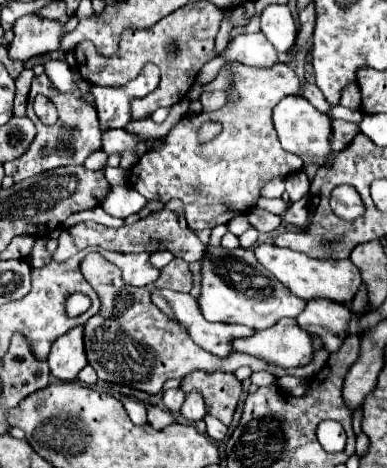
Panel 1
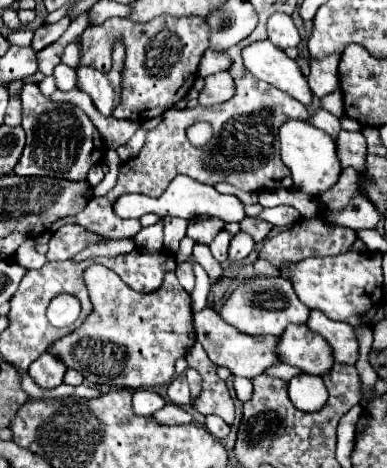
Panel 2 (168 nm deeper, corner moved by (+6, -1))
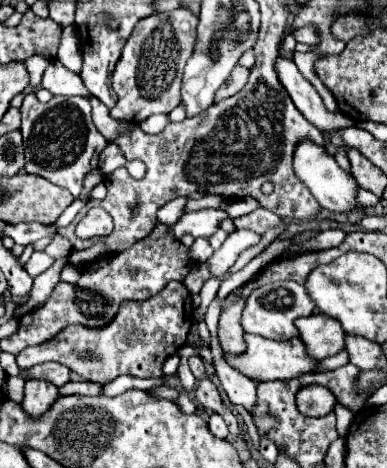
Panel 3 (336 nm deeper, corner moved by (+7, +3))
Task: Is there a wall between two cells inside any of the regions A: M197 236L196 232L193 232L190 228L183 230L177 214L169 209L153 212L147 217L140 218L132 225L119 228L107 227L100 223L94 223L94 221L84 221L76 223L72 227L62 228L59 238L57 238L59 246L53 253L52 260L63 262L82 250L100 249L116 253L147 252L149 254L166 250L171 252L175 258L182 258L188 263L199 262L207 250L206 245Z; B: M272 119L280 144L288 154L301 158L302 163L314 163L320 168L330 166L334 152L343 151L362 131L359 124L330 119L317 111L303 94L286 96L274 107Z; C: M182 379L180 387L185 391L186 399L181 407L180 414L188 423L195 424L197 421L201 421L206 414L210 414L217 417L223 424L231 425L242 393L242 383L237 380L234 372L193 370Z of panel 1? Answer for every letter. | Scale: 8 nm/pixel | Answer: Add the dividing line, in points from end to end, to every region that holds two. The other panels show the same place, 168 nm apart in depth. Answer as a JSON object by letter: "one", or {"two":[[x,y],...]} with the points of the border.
{"A":"one","B":{"two":[[332,120],[329,144],[333,152]]},"C":{"two":[[186,394],[191,390],[196,390],[203,398],[207,413]]}}

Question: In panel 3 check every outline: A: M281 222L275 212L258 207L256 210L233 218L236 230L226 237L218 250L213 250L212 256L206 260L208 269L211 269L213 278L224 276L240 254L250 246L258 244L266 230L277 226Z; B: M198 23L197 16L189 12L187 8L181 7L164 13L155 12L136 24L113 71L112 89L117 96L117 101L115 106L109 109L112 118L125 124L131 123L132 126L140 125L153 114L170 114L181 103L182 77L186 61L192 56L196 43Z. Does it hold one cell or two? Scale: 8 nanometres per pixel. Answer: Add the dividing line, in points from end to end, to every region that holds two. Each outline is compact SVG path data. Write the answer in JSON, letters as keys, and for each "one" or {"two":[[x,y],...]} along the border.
{"A":{"two":[[236,229],[252,229],[260,235]]},"B":"one"}

